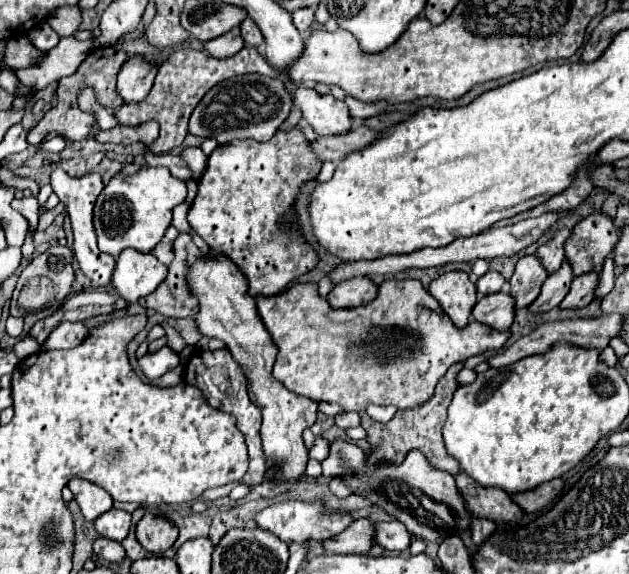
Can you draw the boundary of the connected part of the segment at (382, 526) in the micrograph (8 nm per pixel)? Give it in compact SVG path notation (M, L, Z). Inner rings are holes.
M392 520L392 522L376 522L376 542L386 550L386 552L406 552L410 546L412 534L402 526L402 522Z

